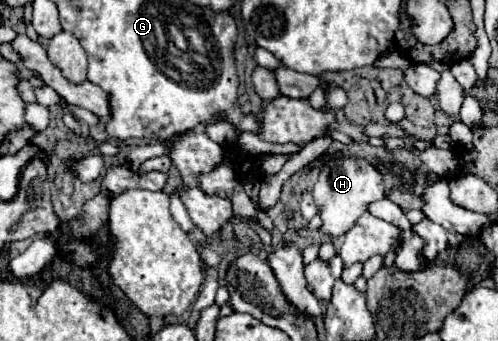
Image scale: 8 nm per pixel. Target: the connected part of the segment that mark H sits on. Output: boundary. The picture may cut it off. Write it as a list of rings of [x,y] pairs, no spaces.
[[[337,156],[329,158],[321,166],[319,180],[313,188],[313,198],[317,208],[321,210],[323,226],[321,230],[329,234],[331,238],[347,232],[357,218],[369,208],[371,202],[381,200],[385,196],[385,184],[383,184],[383,174],[365,158],[349,158],[349,156]]]

